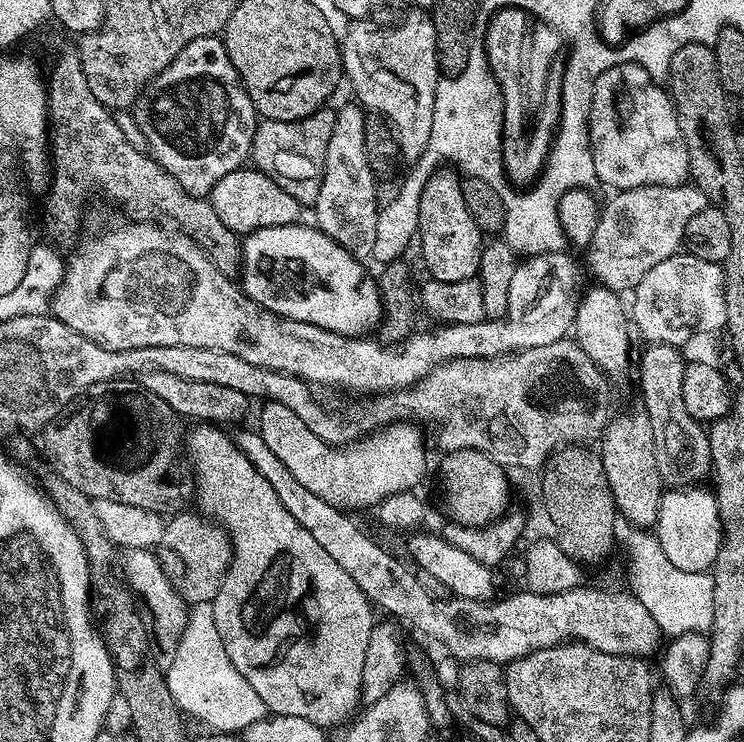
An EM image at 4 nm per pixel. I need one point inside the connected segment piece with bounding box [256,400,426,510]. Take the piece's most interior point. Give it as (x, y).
(391, 460)

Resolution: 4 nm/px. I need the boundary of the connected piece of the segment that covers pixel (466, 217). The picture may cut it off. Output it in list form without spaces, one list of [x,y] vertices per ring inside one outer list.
[[[436,170],[431,173],[429,180],[426,182],[426,188],[422,193],[421,205],[419,207],[418,214],[420,215],[419,220],[419,231],[418,231],[418,243],[420,242],[420,252],[424,255],[424,264],[428,267],[427,275],[431,279],[437,280],[438,282],[462,282],[463,280],[471,280],[479,273],[480,270],[480,251],[483,250],[486,243],[485,237],[482,235],[480,228],[474,222],[474,218],[470,214],[470,210],[466,210],[466,198],[462,198],[462,180],[459,176],[456,177],[455,171],[452,172],[440,172],[444,170]]]

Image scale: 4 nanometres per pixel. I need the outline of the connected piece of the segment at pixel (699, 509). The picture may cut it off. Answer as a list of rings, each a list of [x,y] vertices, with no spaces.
[[[676,486],[665,491],[660,498],[654,535],[662,551],[673,566],[687,572],[706,572],[718,558],[718,550],[724,542],[725,521],[720,519],[716,497],[704,486]]]

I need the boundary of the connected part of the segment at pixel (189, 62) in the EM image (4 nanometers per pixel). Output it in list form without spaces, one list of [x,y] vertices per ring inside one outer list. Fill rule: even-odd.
[[[219,35],[194,38],[178,54],[180,62],[174,68],[174,78],[190,78],[194,74],[202,74],[202,112],[206,120],[218,122],[216,130],[220,128],[220,134],[216,134],[216,146],[212,150],[212,156],[202,156],[200,166],[176,172],[172,177],[182,186],[184,192],[195,196],[207,197],[215,186],[226,174],[245,167],[246,161],[252,155],[252,139],[258,123],[256,107],[250,102],[250,94],[246,94],[244,83],[240,81],[238,70],[234,70],[234,62],[230,62],[230,54],[226,54],[226,46]]]

